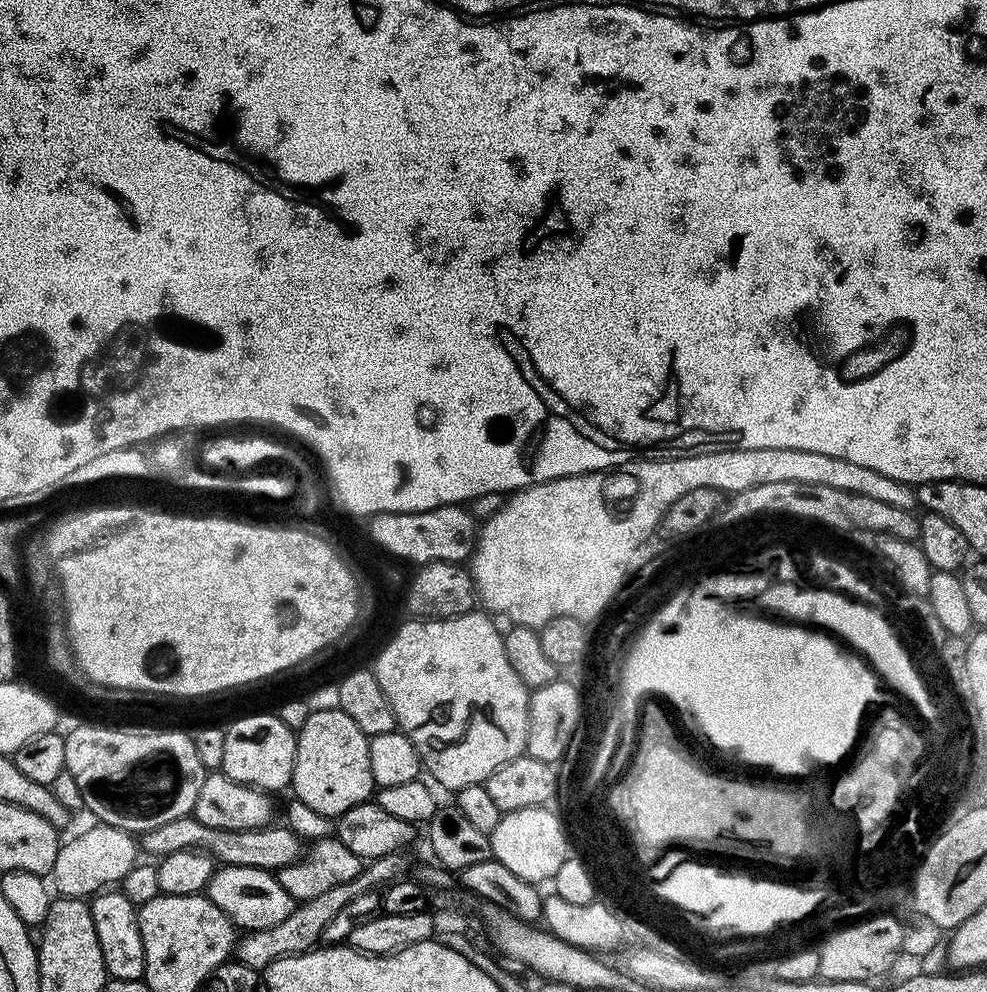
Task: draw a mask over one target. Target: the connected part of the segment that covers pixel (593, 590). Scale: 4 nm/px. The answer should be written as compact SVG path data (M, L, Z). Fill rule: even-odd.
M778 447L759 448L758 450L731 448L713 449L707 452L679 456L677 460L634 460L631 464L622 464L619 468L614 468L607 472L583 472L581 476L567 476L550 482L532 484L529 488L521 488L519 492L511 493L505 499L508 501L485 524L483 521L476 537L476 547L472 549L470 573L475 584L475 591L478 593L479 603L484 603L485 606L483 605L483 607L489 613L497 614L496 612L501 612L502 615L509 616L513 625L537 630L540 630L543 620L548 620L548 616L556 616L556 612L572 612L572 616L585 616L585 618L593 616L597 608L604 604L608 596L611 596L616 584L619 584L621 572L624 572L625 563L629 559L629 553L633 552L633 549L640 543L640 539L652 528L652 524L656 523L657 516L663 511L669 500L679 496L687 488L693 488L697 485L721 485L723 490L725 488L731 490L746 488L748 484L760 483L760 481L773 480L775 482L781 479L793 479L798 484L804 480L811 480L814 486L821 486L822 484L833 493L838 490L846 490L854 494L866 494L866 498L878 498L878 502L887 502L890 506L898 506L907 512L916 512L918 508L915 491L909 485L903 484L901 480L886 478L886 474L878 474L866 466L854 466L854 462L846 462L842 458L831 458L831 456L826 454L815 454L814 451L781 450Z

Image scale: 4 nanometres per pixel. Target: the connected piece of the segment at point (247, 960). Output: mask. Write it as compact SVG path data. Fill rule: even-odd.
M393 854L373 860L367 866L361 867L358 878L342 886L334 886L334 890L326 890L326 894L318 894L318 898L297 903L292 913L282 918L282 922L278 922L277 925L257 932L245 931L239 937L238 947L234 952L235 959L247 968L263 970L269 968L278 958L295 956L297 952L308 952L311 948L317 947L321 943L326 925L330 923L330 918L334 918L334 914L338 914L338 910L342 910L346 902L358 898L358 894L363 892L383 889L405 875L400 858L399 855Z

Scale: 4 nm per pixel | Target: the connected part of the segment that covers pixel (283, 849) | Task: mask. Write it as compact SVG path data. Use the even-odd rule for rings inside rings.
M192 814L182 818L174 818L174 822L166 822L166 826L158 826L154 830L143 833L142 848L149 852L152 858L163 858L175 851L188 849L199 850L209 854L221 865L254 866L279 870L296 863L302 856L302 841L299 834L287 826L274 828L267 826L258 829L236 831L234 829L216 829L203 825Z

